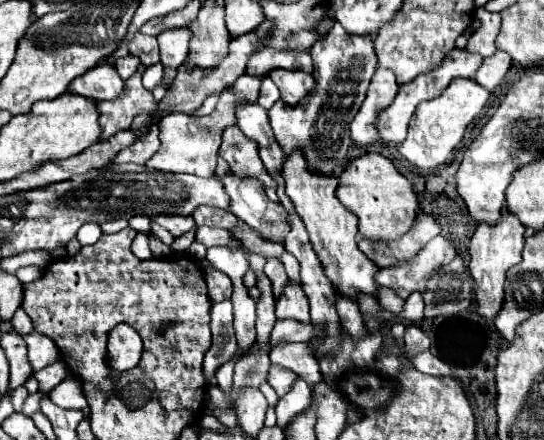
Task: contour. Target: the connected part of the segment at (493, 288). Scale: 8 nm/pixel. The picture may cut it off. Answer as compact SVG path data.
M504 209L498 223L478 223L478 229L470 241L470 275L474 279L474 299L476 299L476 313L480 313L486 319L494 319L498 311L502 309L504 299L504 279L506 271L522 261L522 247L524 247L524 235L526 227L520 223L518 217L514 217L510 211Z

